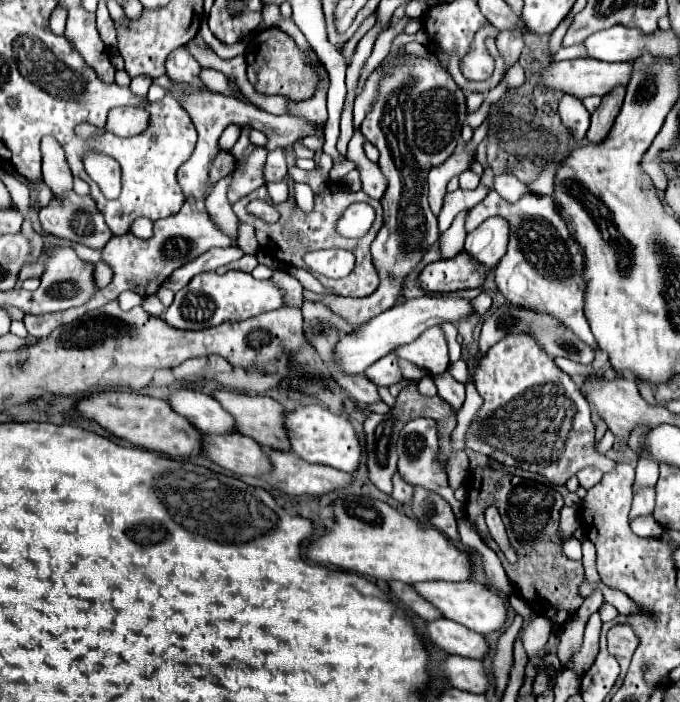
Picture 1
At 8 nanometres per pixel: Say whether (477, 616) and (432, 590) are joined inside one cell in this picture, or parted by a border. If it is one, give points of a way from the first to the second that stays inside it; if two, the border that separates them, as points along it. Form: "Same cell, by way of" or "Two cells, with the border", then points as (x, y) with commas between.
Same cell, by way of (465, 606)

